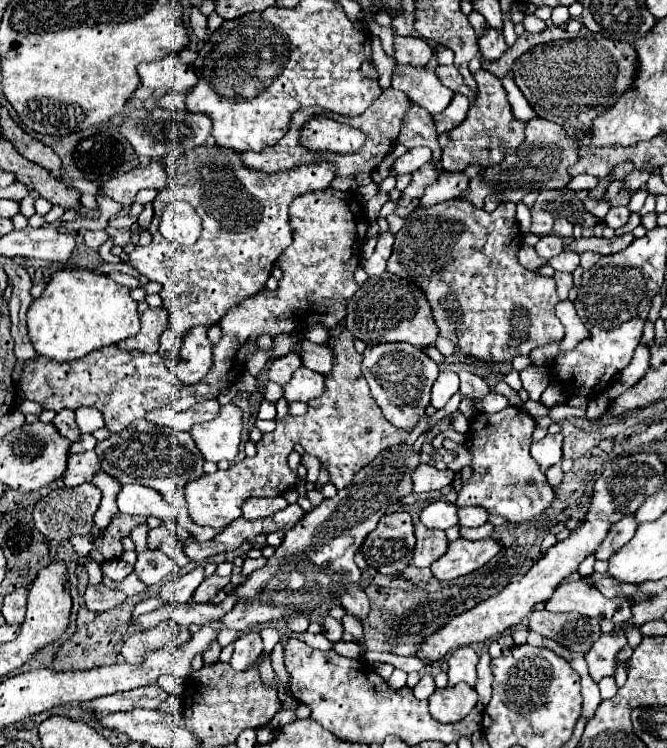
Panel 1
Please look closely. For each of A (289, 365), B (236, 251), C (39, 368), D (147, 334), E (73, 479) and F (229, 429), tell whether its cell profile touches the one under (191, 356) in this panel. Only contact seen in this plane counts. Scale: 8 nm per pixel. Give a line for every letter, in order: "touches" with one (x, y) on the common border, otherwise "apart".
A: apart
B: touches (188, 333)
C: touches (177, 376)
D: apart
E: apart
F: apart

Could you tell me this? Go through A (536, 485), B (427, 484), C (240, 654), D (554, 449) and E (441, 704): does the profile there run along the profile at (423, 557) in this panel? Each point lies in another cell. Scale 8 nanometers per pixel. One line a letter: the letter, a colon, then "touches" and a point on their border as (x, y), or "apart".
A: apart
B: apart
C: apart
D: apart
E: apart

